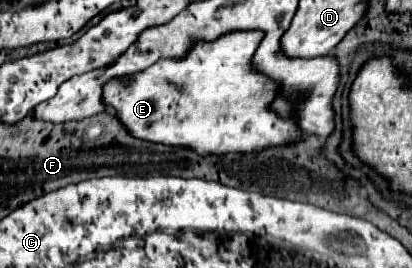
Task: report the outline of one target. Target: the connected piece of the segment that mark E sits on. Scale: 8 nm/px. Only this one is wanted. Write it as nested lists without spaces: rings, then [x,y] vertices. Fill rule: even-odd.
[[[235,31],[211,43],[195,43],[185,59],[159,59],[149,69],[105,85],[105,103],[115,107],[115,115],[123,121],[131,135],[165,145],[187,145],[197,153],[257,153],[269,145],[285,145],[297,141],[301,129],[295,119],[283,119],[271,111],[269,103],[277,95],[277,85],[251,67],[251,57],[263,39],[261,31]]]

